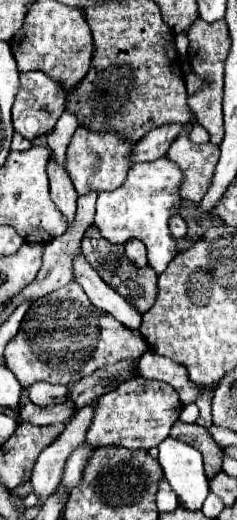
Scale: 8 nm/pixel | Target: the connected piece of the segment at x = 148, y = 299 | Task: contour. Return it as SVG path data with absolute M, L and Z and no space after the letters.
M92 224L86 232L84 232L84 238L82 238L82 254L86 256L86 260L94 266L94 270L98 270L100 278L110 286L114 288L126 302L130 302L140 314L144 314L146 310L150 310L150 306L154 304L154 298L158 294L158 286L156 286L156 272L150 268L150 266L144 266L144 268L138 268L134 266L126 254L124 254L124 248L120 244L110 244L102 234L100 230Z

